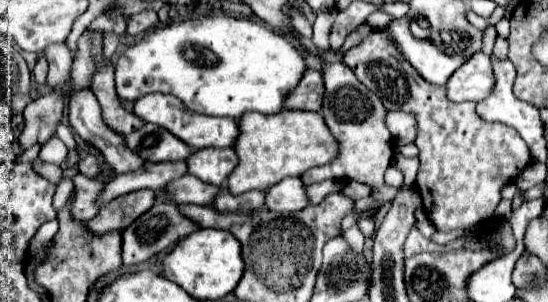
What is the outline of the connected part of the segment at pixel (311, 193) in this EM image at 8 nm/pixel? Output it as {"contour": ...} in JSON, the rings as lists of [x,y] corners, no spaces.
{"contour":[[[323,180],[323,182],[317,182],[317,184],[309,184],[305,188],[305,194],[307,194],[309,204],[319,204],[327,194],[337,192],[337,190],[339,190],[339,182],[335,182],[335,180]]]}

